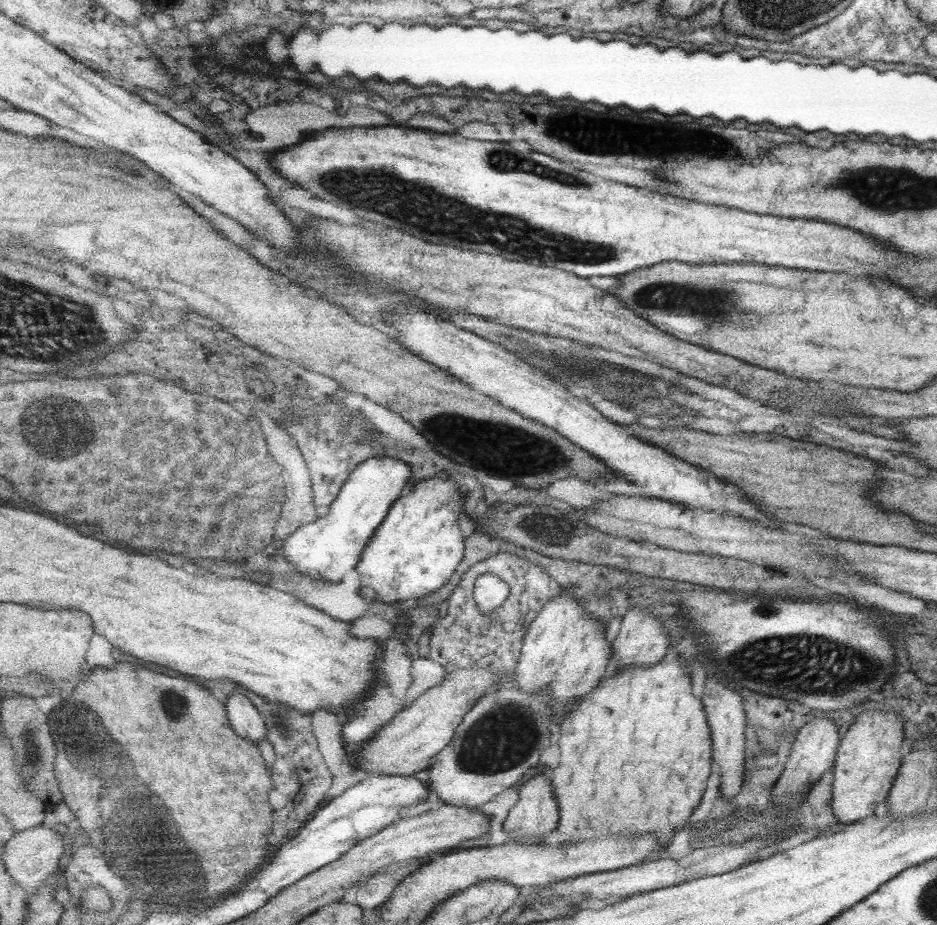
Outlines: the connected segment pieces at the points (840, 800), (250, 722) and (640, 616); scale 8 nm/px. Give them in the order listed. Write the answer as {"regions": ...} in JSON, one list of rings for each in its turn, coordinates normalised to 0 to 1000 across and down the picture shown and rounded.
{"regions":[[[[938,766],[915,771],[896,798],[887,828],[886,871],[893,892],[910,891],[930,883],[935,869],[946,865],[962,826],[963,776],[956,768]]],[[[247,747],[241,759],[244,779],[249,781],[249,789],[253,789],[253,794],[272,803],[284,798],[286,787],[282,774],[263,750]]],[[[671,657],[663,671],[661,685],[653,694],[653,719],[650,722],[652,731],[666,720],[695,720],[714,709],[715,688],[703,676],[703,670],[691,658]]]]}

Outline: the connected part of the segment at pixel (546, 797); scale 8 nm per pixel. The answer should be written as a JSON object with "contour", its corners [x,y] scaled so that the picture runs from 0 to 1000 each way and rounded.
{"contour":[[[576,835],[555,851],[555,864],[543,879],[536,895],[540,899],[552,899],[551,910],[575,914],[594,895],[598,889],[598,868],[593,862],[593,851],[588,842]]]}

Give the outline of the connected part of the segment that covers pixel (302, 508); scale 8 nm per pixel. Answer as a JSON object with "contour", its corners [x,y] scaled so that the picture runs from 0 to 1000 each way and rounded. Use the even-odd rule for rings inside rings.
{"contour":[[[272,444],[272,455],[275,462],[284,471],[284,477],[287,478],[287,486],[295,499],[299,502],[303,509],[303,520],[305,525],[306,541],[303,543],[302,554],[299,558],[299,563],[296,566],[296,584],[304,584],[311,577],[315,576],[321,569],[326,570],[331,564],[336,564],[342,558],[337,552],[335,544],[335,528],[331,509],[326,498],[326,494],[321,491],[321,486],[315,482],[313,478],[315,474],[311,474],[311,469],[306,469],[296,456],[291,456],[291,452],[282,444]]]}

